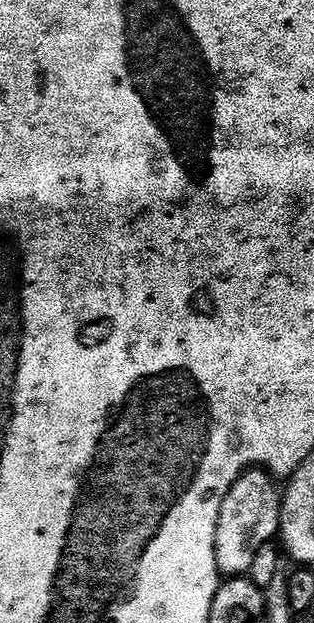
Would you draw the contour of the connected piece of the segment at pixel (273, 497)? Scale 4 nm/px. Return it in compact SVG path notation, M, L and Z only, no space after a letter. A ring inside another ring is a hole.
M262 469L245 471L229 489L221 505L221 513L215 530L215 556L219 574L223 577L243 577L247 575L249 565L253 565L253 556L261 545L272 542L279 534L279 508L281 491L276 480Z

